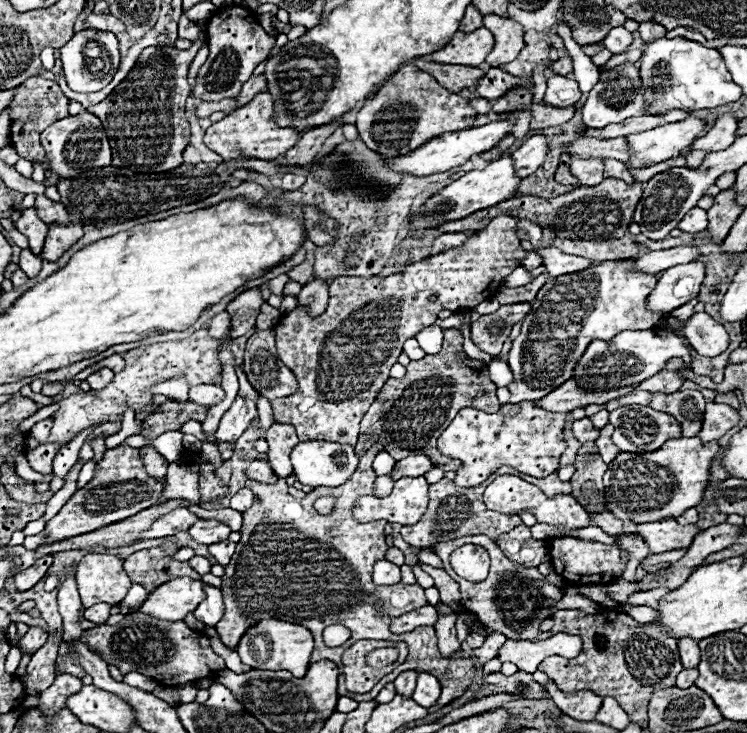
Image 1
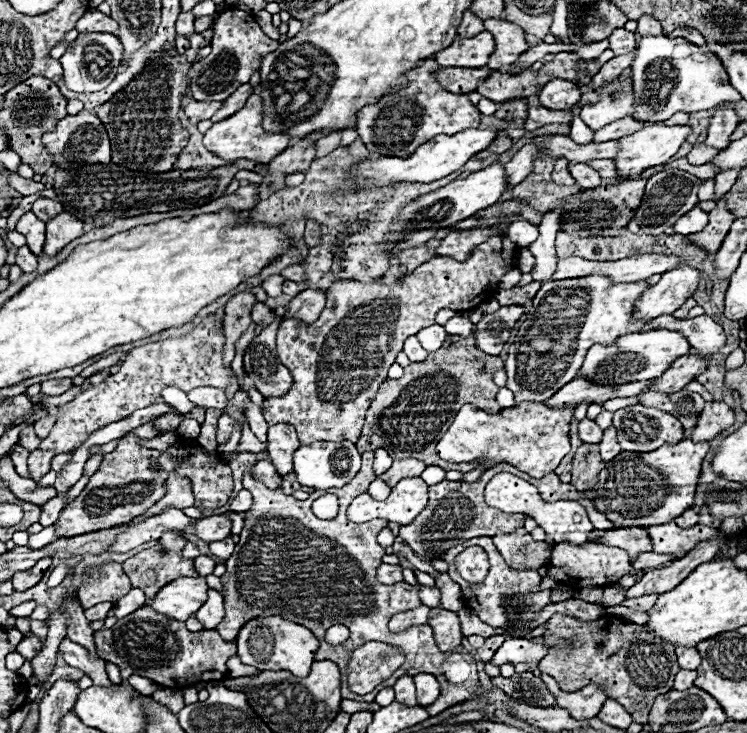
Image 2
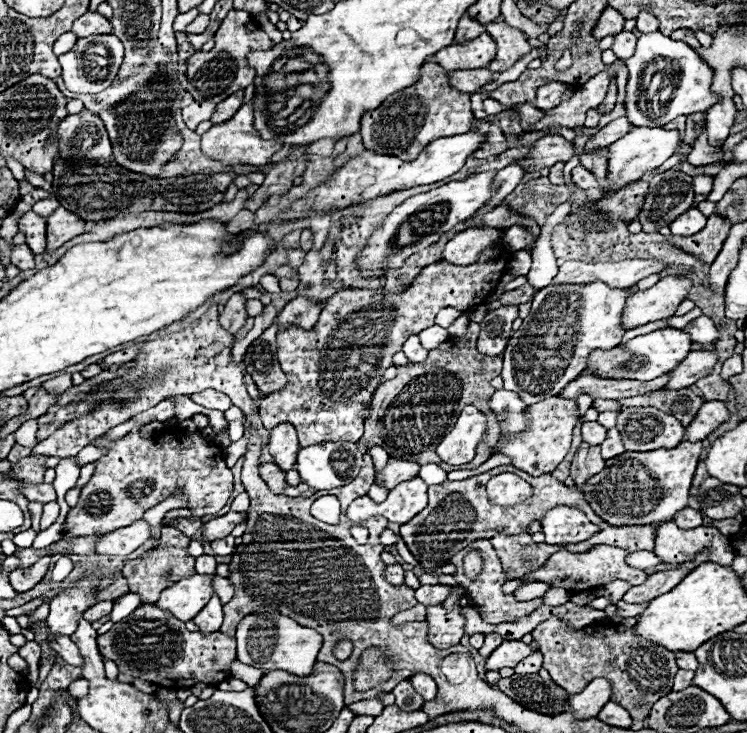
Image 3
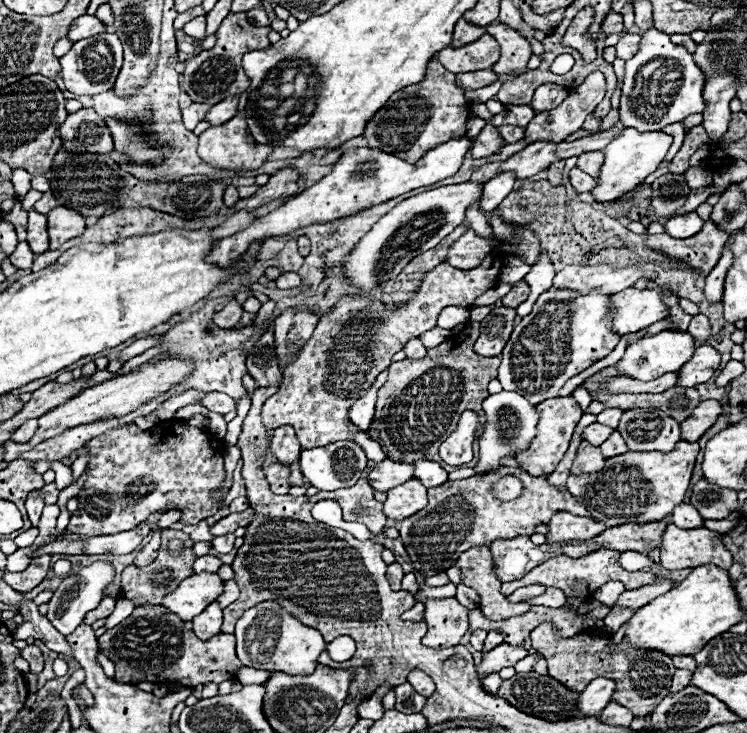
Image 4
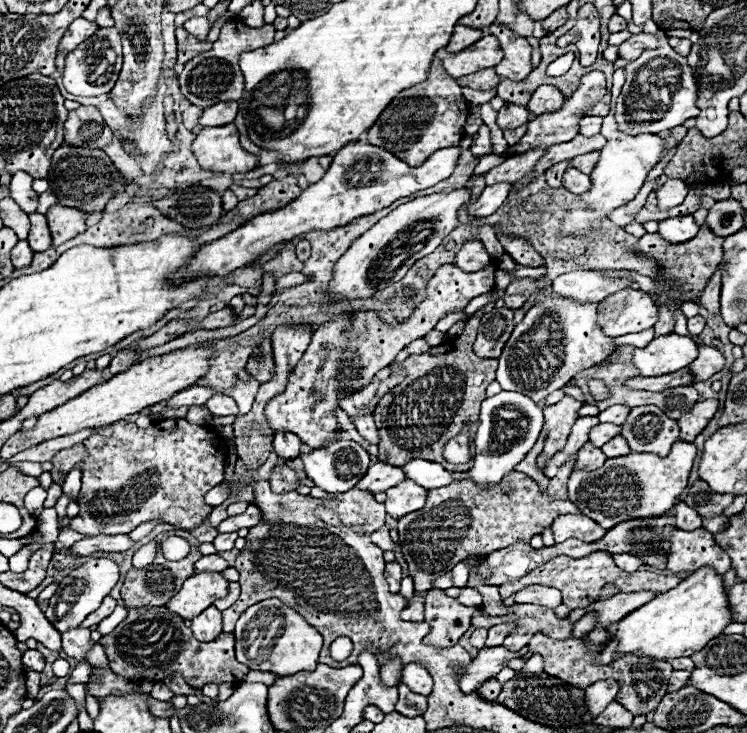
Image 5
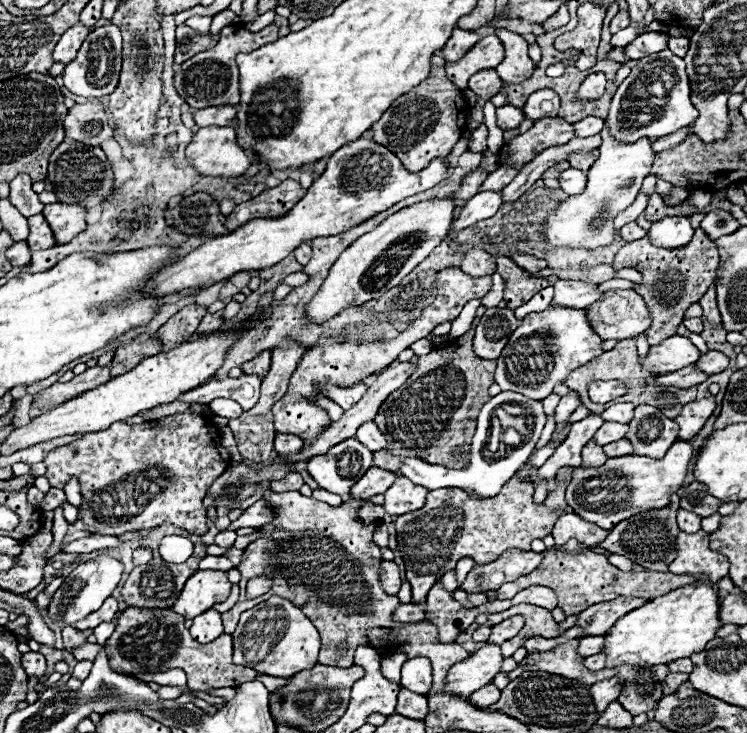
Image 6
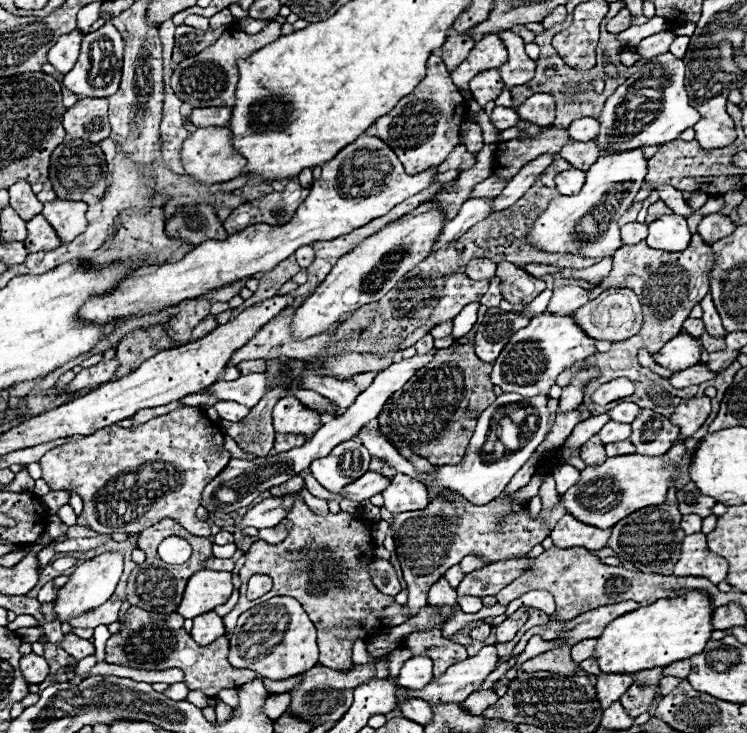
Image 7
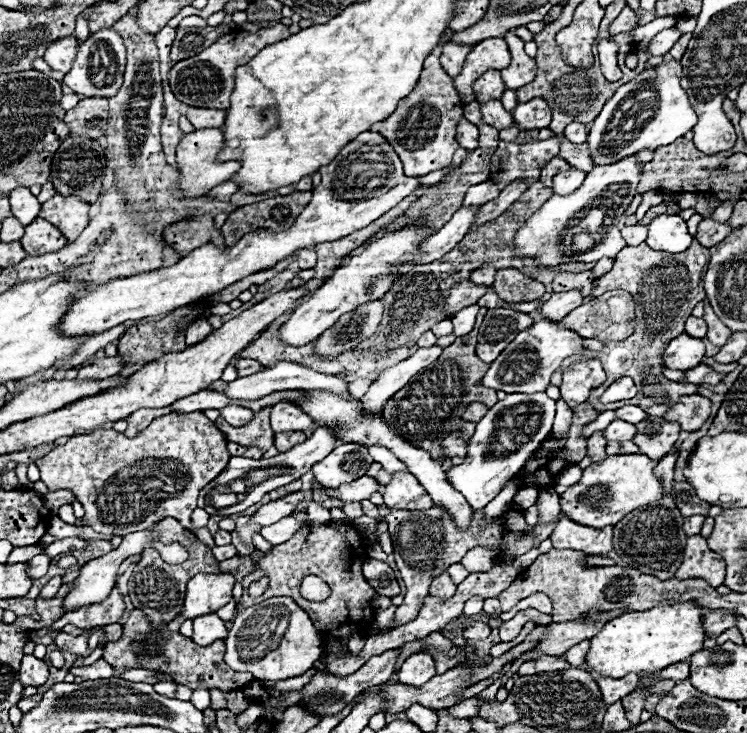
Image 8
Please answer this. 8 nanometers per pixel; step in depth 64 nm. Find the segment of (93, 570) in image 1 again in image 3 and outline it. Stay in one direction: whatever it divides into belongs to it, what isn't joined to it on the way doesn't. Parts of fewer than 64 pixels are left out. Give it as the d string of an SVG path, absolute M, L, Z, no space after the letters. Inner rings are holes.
M116 576L114 582L106 590L96 592L96 598L98 598L98 602L100 600L116 600L116 598L120 598L124 594L128 594L128 584L126 584L126 580L122 576Z

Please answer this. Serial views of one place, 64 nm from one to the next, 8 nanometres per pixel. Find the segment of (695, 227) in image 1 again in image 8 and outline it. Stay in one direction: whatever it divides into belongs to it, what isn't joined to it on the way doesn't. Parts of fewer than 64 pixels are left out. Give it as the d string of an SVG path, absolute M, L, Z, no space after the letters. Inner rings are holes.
M662 214L648 224L646 244L650 248L680 254L690 246L690 242L692 242L692 236L688 234L686 222L680 216Z

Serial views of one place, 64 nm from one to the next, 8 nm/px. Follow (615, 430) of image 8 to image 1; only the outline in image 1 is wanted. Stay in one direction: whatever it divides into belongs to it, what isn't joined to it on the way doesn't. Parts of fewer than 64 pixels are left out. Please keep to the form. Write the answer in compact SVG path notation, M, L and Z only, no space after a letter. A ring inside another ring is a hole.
M588 418L576 420L576 422L572 424L572 432L574 432L574 436L576 436L580 442L596 442L598 436L600 436L600 430L594 428Z

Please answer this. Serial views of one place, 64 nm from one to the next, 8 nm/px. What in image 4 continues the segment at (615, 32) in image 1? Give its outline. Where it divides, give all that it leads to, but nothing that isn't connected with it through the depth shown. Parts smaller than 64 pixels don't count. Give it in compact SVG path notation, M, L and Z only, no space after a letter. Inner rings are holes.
M626 32L624 38L616 44L616 56L622 58L622 60L630 60L630 58L638 52L640 40L642 40L640 34L628 34L628 32Z

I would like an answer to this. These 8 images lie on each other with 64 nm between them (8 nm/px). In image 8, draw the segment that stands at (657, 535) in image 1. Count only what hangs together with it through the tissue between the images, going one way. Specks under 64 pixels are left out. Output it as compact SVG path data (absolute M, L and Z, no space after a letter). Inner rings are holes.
M690 536L684 548L684 562L676 570L676 578L688 580L688 578L702 578L712 584L712 588L718 588L724 584L724 560L712 552L706 544L706 538L702 536Z

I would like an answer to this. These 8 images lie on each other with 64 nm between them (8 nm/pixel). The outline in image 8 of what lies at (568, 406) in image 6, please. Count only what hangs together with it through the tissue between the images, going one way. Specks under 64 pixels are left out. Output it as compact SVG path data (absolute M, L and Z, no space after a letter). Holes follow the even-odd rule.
M582 360L574 362L564 370L562 374L562 384L560 384L560 394L570 406L570 402L582 404L588 400L590 392L606 380L606 372L602 370L600 360Z

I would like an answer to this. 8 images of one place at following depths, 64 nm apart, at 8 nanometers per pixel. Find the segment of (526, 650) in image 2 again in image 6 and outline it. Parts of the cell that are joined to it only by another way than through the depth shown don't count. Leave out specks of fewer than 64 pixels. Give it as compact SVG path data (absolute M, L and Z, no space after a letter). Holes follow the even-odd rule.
M486 644L448 670L446 684L442 690L464 700L478 688L492 682L492 678L500 670L502 660L504 658L500 656L500 648L496 644Z

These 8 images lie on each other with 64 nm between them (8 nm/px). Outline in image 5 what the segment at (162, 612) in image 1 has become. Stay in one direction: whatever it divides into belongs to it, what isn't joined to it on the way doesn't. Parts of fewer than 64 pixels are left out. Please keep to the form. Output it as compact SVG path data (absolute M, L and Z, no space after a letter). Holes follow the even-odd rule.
M196 572L166 606L178 616L184 616L184 620L192 620L204 612L204 608L212 606L214 600L224 598L226 594L228 580L220 572Z

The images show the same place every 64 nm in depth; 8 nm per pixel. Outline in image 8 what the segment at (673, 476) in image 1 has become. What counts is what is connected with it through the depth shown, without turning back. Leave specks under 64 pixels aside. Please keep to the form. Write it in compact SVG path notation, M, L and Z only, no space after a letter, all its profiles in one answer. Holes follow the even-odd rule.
M614 454L606 456L606 460L598 464L592 462L588 468L584 468L582 478L560 494L562 514L592 528L604 528L608 524L614 526L628 512L662 498L660 480L652 474L656 464L656 460L650 460L644 454Z

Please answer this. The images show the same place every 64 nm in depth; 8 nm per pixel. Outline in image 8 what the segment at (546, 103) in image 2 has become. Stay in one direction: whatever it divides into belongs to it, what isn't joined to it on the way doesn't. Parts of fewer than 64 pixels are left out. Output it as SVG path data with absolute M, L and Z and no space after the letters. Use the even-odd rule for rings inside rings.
M534 98L530 102L518 104L512 110L512 116L514 116L514 126L520 130L534 130L534 128L542 130L542 128L548 128L552 120L550 108L542 98Z

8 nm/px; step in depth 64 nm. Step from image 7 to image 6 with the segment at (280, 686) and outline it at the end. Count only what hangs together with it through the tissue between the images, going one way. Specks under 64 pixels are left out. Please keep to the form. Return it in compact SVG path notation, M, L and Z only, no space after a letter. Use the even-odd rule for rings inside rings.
M258 674L256 676L270 692L274 692L274 690L278 690L278 686L286 686L288 682L290 682L290 678L274 678L274 676L266 676L266 674Z

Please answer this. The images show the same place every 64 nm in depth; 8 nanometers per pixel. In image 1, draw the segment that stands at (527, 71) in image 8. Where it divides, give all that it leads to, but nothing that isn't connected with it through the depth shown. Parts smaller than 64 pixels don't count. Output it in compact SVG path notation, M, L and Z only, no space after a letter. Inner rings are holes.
M484 16L484 26L494 34L494 48L488 54L486 62L492 68L512 62L524 48L524 30L514 20L502 16Z

